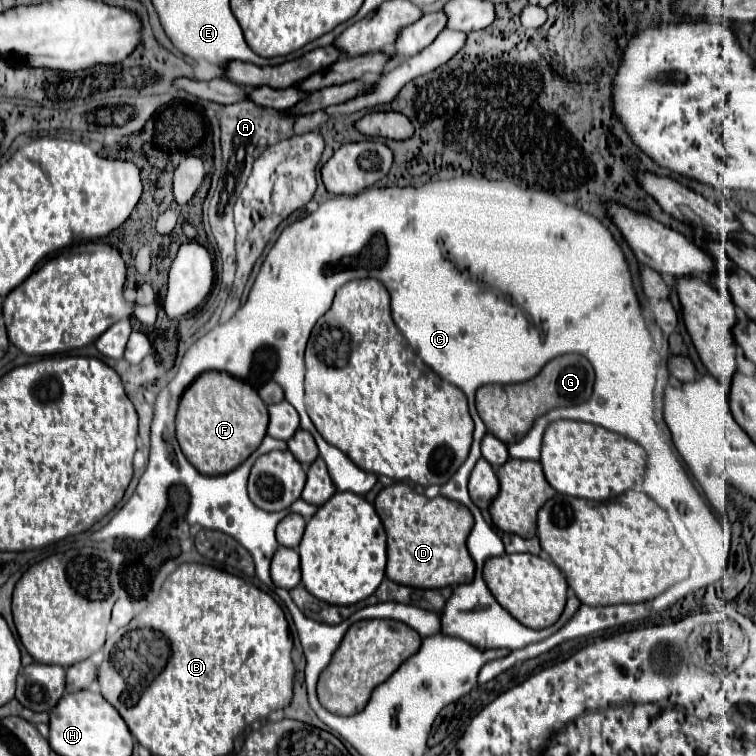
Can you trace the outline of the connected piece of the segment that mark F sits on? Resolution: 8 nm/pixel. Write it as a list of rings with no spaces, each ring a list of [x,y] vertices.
[[[207,371],[183,393],[177,411],[177,441],[189,463],[203,475],[223,475],[239,467],[267,435],[269,413],[259,393],[245,381]]]

